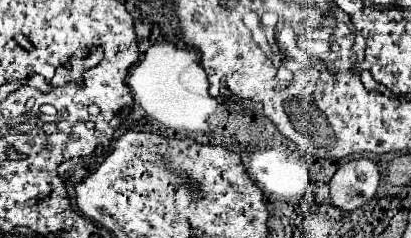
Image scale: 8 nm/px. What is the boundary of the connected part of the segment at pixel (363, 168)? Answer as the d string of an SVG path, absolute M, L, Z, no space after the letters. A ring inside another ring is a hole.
M353 159L341 165L329 181L331 205L341 211L355 211L375 198L379 182L380 172L373 161Z

